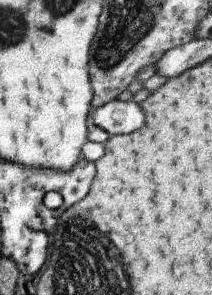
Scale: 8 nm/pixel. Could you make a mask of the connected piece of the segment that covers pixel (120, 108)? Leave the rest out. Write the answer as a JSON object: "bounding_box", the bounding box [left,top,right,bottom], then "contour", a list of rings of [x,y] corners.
{"bounding_box":[93,100,145,133],"contour":[[[113,100],[96,107],[93,111],[93,123],[107,133],[131,133],[139,129],[145,121],[140,104]]]}

